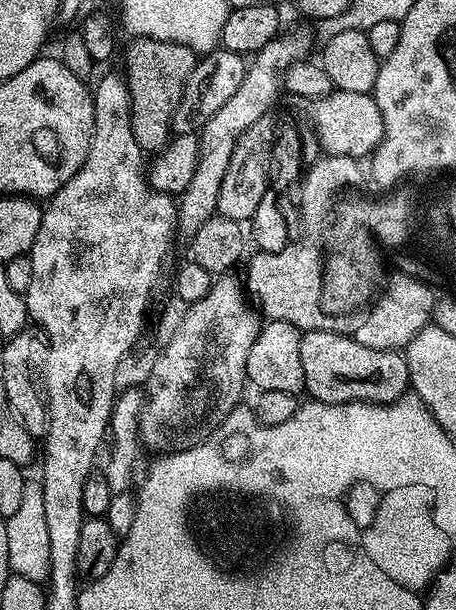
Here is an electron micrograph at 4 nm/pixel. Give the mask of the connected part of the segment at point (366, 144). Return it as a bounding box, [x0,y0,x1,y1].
[309,90,382,159]

